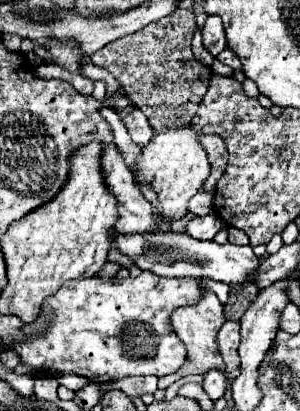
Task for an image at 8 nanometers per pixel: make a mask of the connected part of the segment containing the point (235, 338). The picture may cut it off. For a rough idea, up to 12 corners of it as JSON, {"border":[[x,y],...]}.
{"border":[[226,322],[218,332],[228,378],[240,374],[240,324]]}

